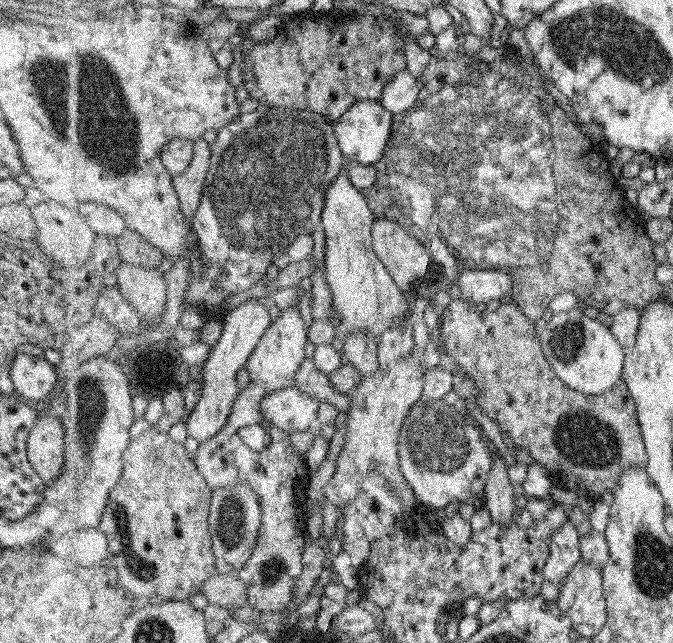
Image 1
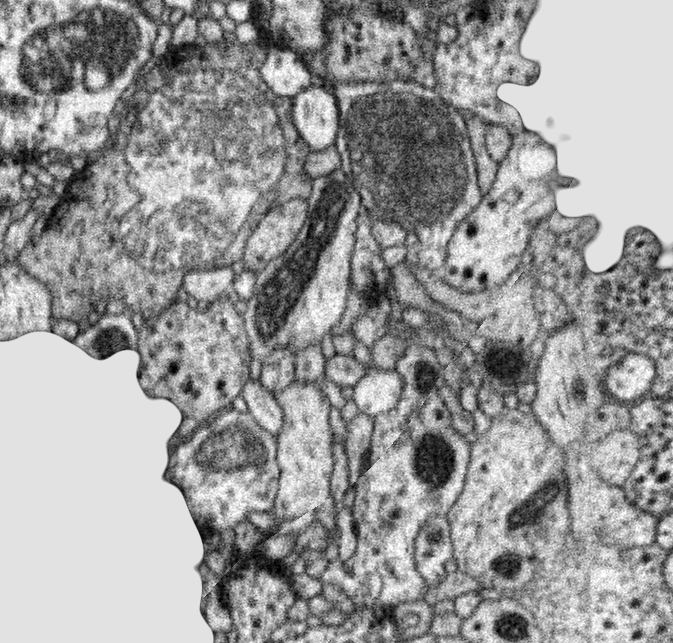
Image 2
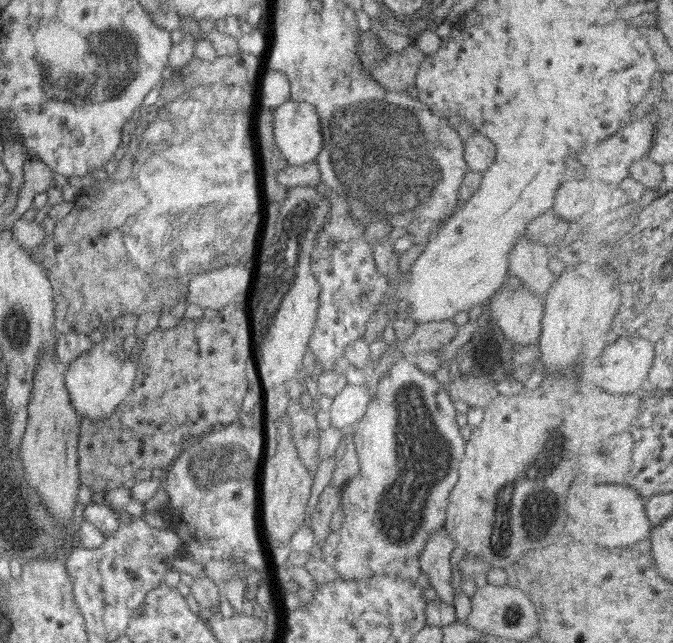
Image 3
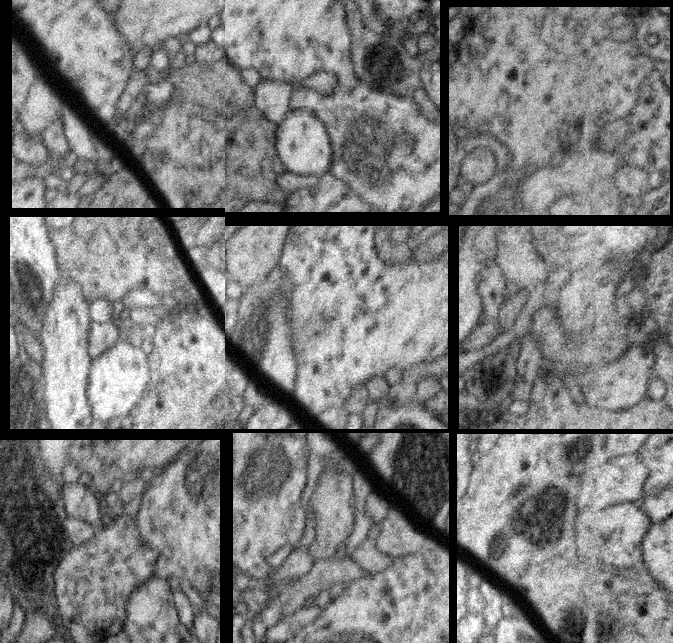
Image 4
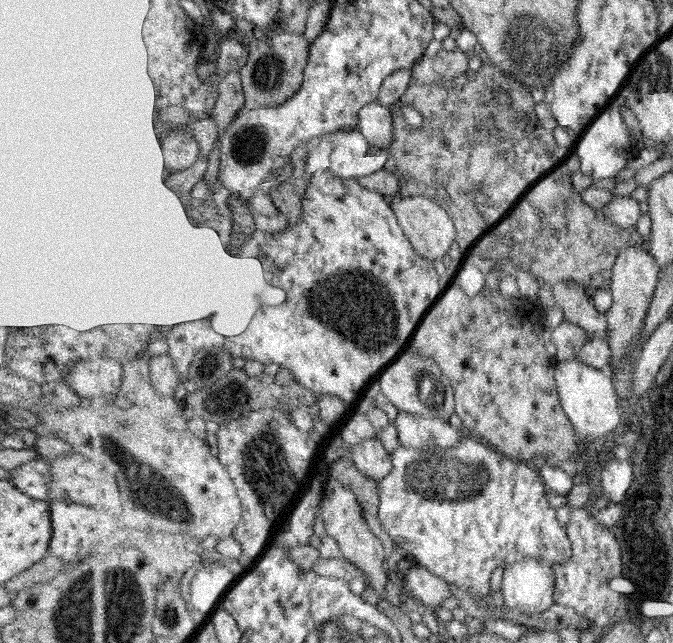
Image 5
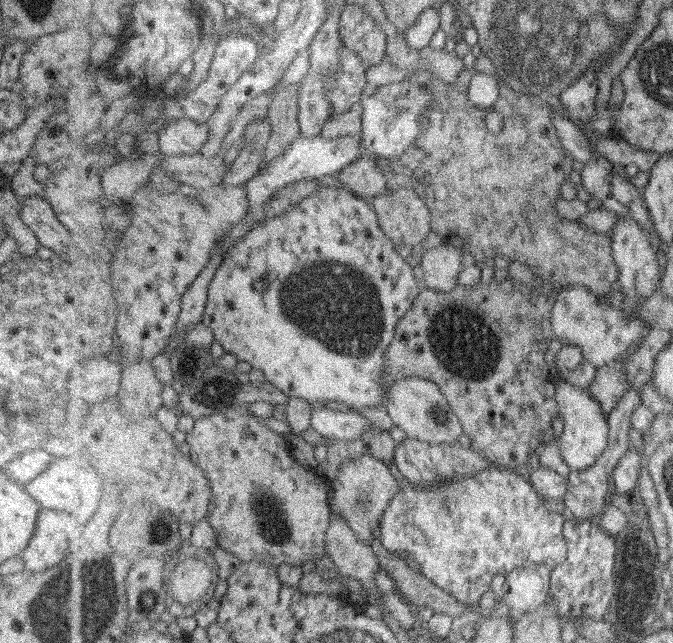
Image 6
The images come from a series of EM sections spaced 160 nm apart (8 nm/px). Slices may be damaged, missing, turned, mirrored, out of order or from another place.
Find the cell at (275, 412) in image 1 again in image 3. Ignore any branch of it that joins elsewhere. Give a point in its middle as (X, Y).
(347, 407)

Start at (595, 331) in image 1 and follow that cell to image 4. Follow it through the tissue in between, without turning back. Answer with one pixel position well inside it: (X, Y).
(116, 377)

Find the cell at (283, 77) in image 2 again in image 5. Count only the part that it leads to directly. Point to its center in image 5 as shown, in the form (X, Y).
(376, 123)

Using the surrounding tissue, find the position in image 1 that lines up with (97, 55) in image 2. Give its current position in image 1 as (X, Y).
(586, 54)

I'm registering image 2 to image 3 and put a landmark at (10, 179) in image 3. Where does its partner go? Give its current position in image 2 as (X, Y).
(5, 171)

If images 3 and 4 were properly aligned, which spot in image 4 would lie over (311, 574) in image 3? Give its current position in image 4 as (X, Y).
(351, 566)

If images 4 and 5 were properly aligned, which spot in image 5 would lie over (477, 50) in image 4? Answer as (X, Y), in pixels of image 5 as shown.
(181, 46)

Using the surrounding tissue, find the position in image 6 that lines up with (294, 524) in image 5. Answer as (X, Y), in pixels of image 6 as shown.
(298, 538)

